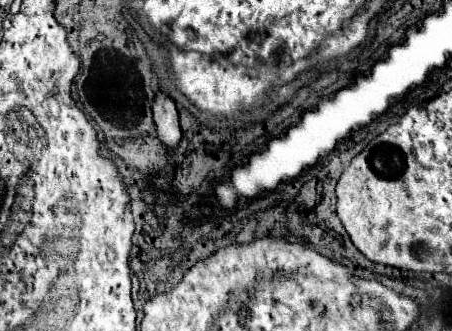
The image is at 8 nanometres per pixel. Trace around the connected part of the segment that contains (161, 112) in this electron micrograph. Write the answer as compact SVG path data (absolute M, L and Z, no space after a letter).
M157 93L153 103L153 121L157 129L157 139L169 149L177 147L177 143L181 141L181 127L177 115L179 113L175 109L175 103L167 95Z

